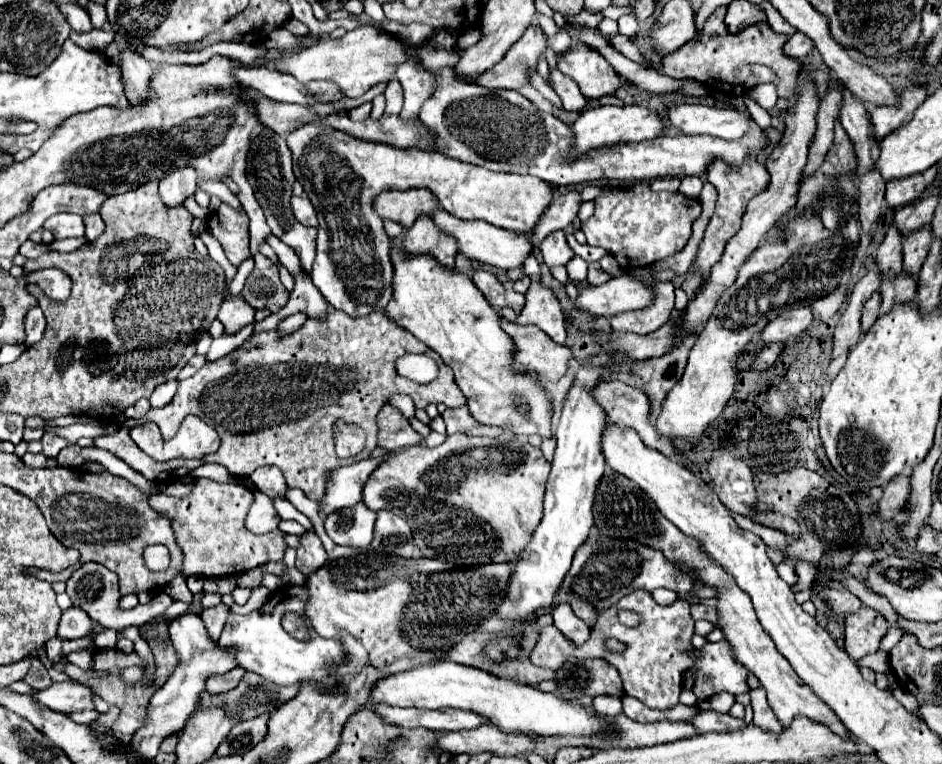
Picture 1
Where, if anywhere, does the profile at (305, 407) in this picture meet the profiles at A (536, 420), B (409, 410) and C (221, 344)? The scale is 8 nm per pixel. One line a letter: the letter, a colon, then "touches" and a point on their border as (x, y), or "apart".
A: touches (432, 350)
B: touches (404, 394)
C: touches (230, 351)

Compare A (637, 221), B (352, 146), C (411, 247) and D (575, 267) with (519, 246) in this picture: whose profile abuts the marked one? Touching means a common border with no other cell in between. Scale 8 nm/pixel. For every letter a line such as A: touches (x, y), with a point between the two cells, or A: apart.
A: apart
B: touches (482, 220)
C: touches (443, 232)
D: apart

